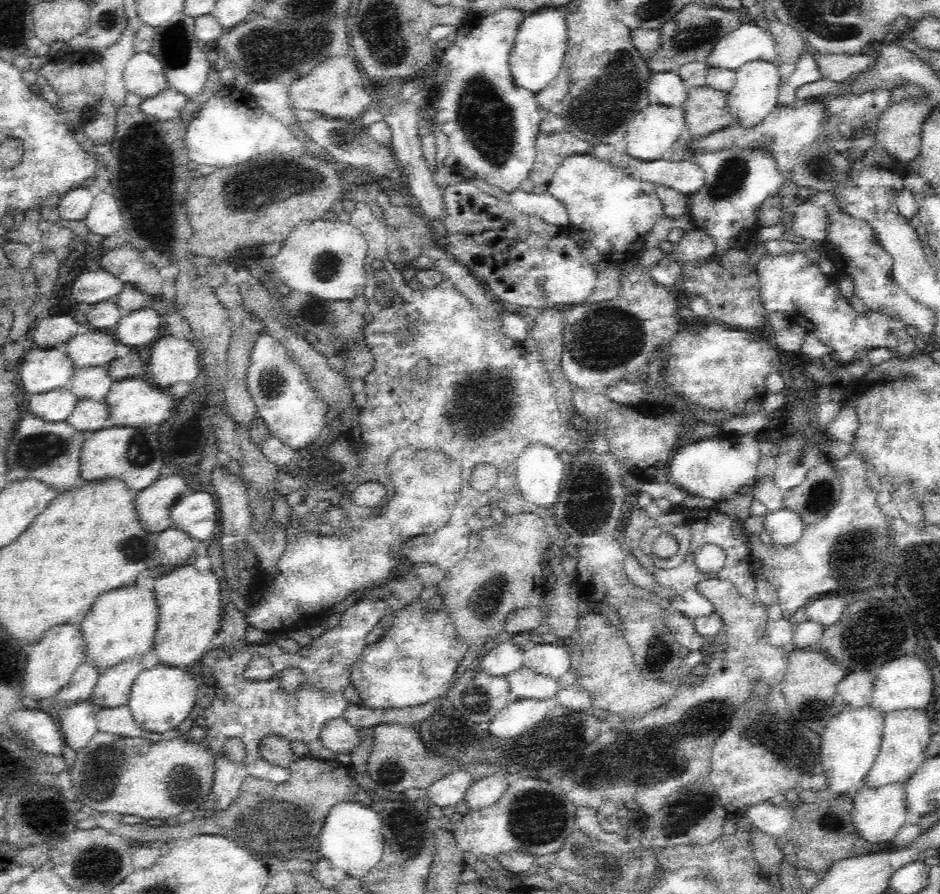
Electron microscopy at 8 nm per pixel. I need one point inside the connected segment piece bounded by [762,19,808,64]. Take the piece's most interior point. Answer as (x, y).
(789, 44)

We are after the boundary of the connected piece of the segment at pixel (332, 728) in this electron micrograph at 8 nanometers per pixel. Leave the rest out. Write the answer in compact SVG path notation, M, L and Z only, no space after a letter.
M343 716L329 720L321 730L321 742L335 753L350 754L360 744L359 729L352 726Z

